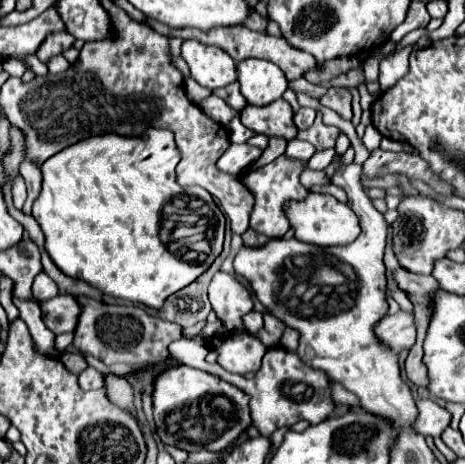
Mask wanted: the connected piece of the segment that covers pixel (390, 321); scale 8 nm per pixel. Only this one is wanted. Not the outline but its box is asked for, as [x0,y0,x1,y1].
[375,312,415,352]

